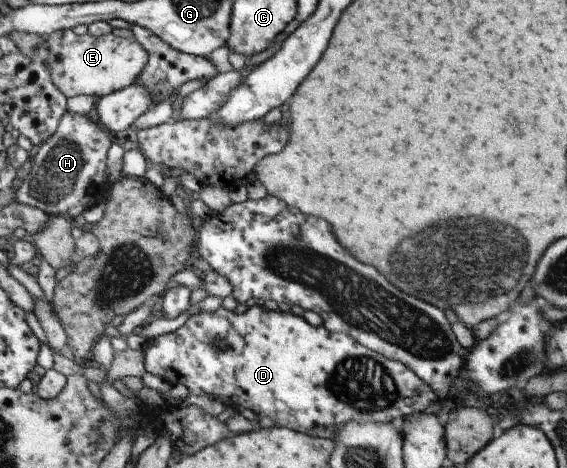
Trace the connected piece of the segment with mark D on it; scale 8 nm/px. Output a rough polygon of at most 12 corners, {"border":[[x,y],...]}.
{"border":[[285,307],[191,312],[146,370],[261,429],[428,412],[403,362]]}

